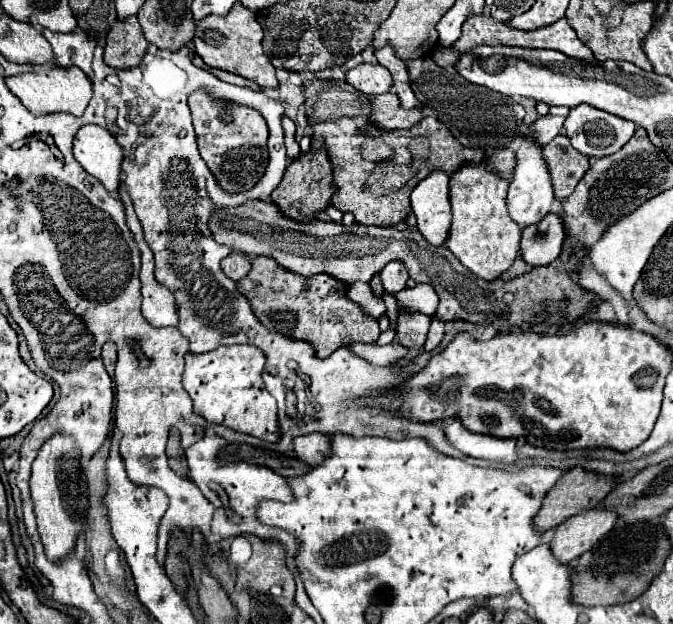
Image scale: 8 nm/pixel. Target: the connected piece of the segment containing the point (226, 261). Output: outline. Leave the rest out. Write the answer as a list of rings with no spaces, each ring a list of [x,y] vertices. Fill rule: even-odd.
[[[233,250],[229,256],[225,256],[221,260],[221,268],[231,280],[239,282],[251,270],[251,260],[249,260],[247,254],[241,254],[239,250]]]

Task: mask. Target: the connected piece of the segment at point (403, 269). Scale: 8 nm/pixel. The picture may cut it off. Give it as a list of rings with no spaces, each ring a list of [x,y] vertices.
[[[401,260],[389,262],[389,264],[381,270],[381,280],[383,280],[383,288],[385,288],[385,292],[397,294],[399,290],[405,288],[405,282],[409,280],[407,266],[405,266]]]

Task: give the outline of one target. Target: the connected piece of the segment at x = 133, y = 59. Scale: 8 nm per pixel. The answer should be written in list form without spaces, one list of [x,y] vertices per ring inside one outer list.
[[[137,16],[119,20],[111,26],[105,44],[105,62],[113,68],[137,66],[147,52],[147,40],[143,36]]]

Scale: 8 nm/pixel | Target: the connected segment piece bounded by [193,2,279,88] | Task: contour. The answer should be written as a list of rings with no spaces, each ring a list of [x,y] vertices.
[[[237,2],[227,16],[207,16],[197,22],[195,30],[195,52],[203,58],[207,66],[221,68],[233,74],[239,74],[243,78],[249,78],[257,82],[263,88],[277,88],[277,76],[275,76],[275,66],[271,60],[267,60],[263,52],[263,28],[257,22],[255,14],[247,10],[241,2]]]

